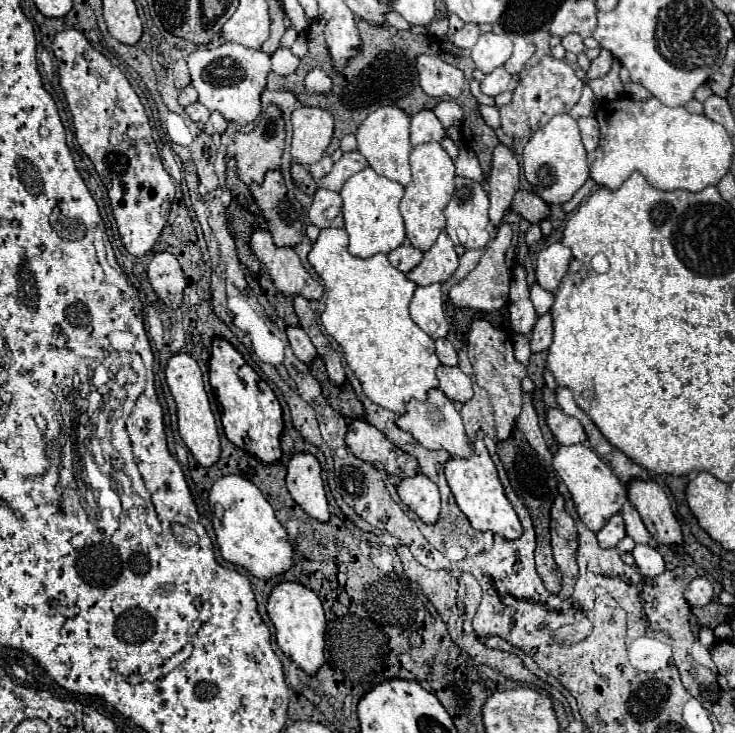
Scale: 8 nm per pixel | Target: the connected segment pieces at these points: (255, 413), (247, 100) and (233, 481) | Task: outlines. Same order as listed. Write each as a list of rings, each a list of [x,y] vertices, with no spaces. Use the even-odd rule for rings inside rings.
[[[214,338],[210,348],[210,386],[216,394],[216,402],[222,414],[222,426],[226,438],[244,448],[254,458],[272,464],[280,454],[280,432],[282,432],[282,408],[272,392],[272,388],[260,380],[260,376],[246,364],[242,354],[224,338]],[[244,438],[250,438],[250,444],[244,444]]]
[[[226,42],[212,50],[196,50],[188,58],[192,86],[198,90],[198,102],[210,112],[220,112],[228,122],[250,124],[260,114],[260,92],[270,72],[270,54]]]
[[[236,474],[222,476],[214,482],[208,504],[214,508],[212,524],[224,560],[246,568],[250,574],[262,580],[268,580],[290,568],[292,544],[288,542],[286,530],[278,522],[272,506],[266,502],[262,492],[248,478]]]

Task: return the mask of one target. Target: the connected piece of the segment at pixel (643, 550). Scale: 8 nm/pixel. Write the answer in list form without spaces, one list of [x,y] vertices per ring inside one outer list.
[[[636,544],[632,556],[642,576],[658,576],[664,572],[664,558],[652,544]]]

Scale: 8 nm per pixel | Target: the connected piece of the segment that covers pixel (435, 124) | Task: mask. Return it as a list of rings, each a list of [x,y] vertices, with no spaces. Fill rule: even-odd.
[[[422,110],[412,116],[412,128],[410,128],[412,146],[420,146],[426,142],[442,142],[444,138],[454,138],[456,142],[460,142],[458,136],[452,136],[452,132],[440,124],[440,120],[432,110]]]

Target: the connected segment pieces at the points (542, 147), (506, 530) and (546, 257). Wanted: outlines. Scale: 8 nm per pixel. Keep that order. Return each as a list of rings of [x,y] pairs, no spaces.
[[[568,114],[554,116],[546,126],[534,132],[534,136],[524,146],[522,154],[524,164],[524,176],[530,182],[532,190],[548,204],[564,204],[568,202],[574,192],[588,180],[588,162],[586,162],[586,150],[580,140],[578,122],[570,118]]]
[[[478,434],[474,440],[474,454],[468,460],[462,458],[450,458],[444,466],[448,486],[460,506],[460,510],[466,514],[474,530],[490,530],[504,540],[516,540],[522,536],[522,524],[510,504],[510,500],[504,494],[502,482],[498,480],[496,466],[482,442],[482,436]]]
[[[554,242],[544,248],[536,260],[536,282],[548,292],[556,292],[562,276],[568,270],[570,256],[570,248],[562,242]]]

